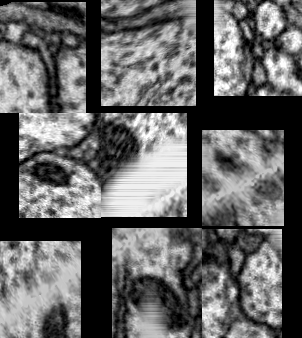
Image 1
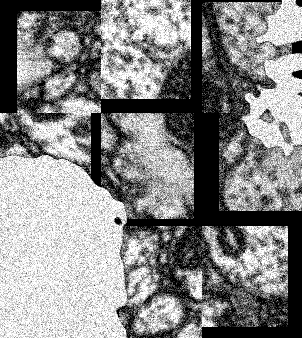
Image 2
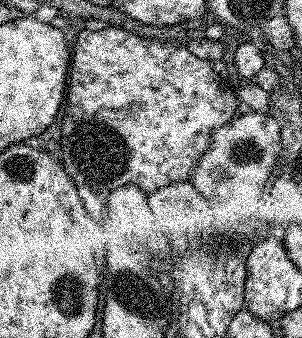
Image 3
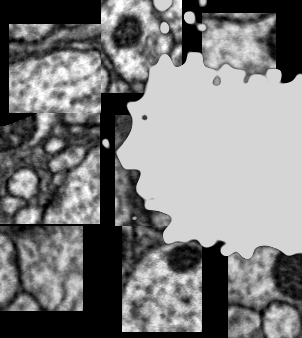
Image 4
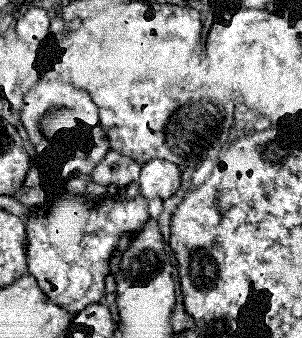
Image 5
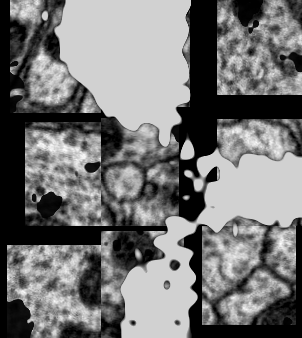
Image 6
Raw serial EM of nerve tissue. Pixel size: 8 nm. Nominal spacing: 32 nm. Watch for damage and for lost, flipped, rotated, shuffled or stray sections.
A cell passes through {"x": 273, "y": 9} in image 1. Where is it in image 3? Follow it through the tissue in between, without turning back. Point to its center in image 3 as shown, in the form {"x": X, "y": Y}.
{"x": 249, "y": 60}

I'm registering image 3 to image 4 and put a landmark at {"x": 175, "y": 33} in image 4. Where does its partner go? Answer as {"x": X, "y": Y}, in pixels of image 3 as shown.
{"x": 184, "y": 170}

